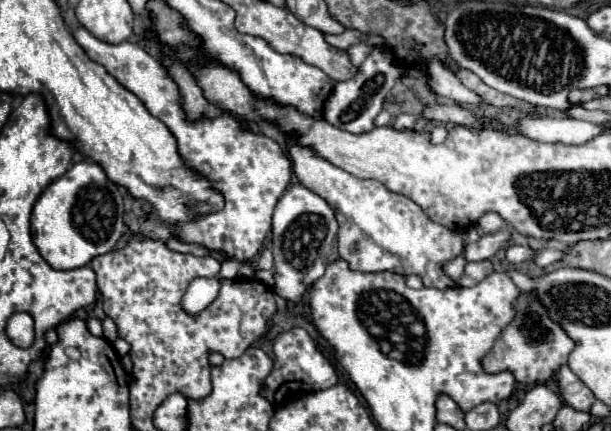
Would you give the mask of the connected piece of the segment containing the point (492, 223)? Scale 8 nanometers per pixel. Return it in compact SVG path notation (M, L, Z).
M486 213L476 223L478 235L490 235L494 231L500 231L500 227L504 227L504 219L500 215L496 215L496 213Z

